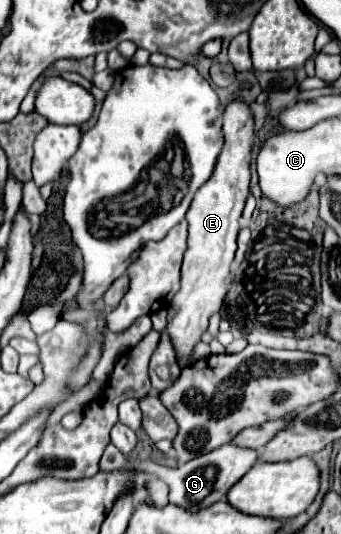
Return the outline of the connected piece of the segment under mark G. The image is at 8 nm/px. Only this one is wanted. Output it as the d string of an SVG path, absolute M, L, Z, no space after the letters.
M228 443L228 445L222 445L206 455L200 455L180 467L174 467L174 469L164 469L162 473L158 473L158 477L166 479L168 487L170 487L170 503L176 503L176 505L182 505L190 511L196 511L196 509L202 509L202 507L208 507L220 499L226 497L228 489L238 481L242 479L250 469L252 465L258 461L258 451L256 449L246 449L246 447L238 447L234 443Z

